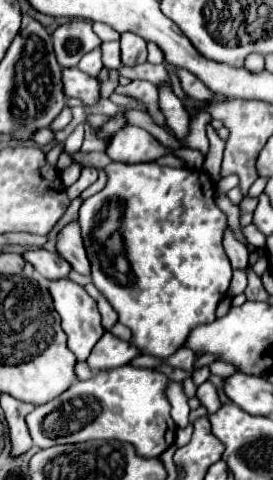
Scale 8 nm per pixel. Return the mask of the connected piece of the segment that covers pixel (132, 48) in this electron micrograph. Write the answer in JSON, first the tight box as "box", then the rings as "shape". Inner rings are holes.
{"box":[121,33,147,65],"shape":[[[135,33],[121,35],[121,61],[123,65],[137,65],[147,61],[147,43]]]}

